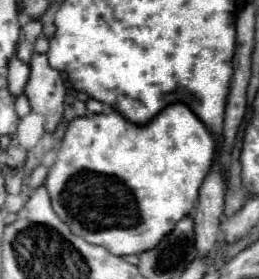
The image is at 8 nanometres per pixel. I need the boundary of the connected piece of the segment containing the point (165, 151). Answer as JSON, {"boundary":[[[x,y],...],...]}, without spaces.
{"boundary":[[[183,103],[165,107],[147,125],[133,125],[117,111],[109,115],[77,117],[67,125],[57,159],[47,175],[47,191],[55,213],[69,229],[87,243],[101,245],[113,255],[139,255],[155,249],[173,231],[177,221],[189,215],[197,203],[201,181],[209,173],[215,157],[213,135],[201,125],[197,115]]]}

